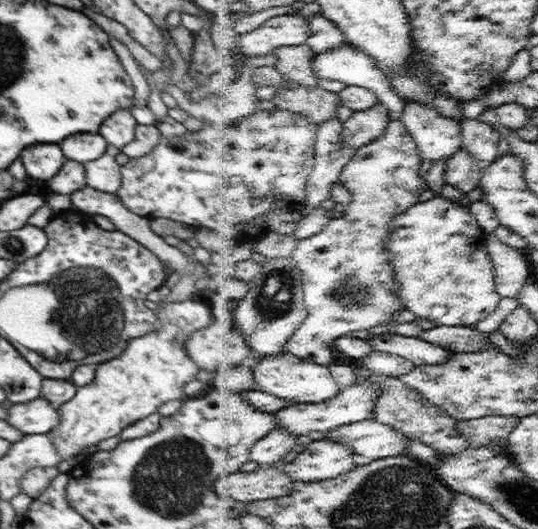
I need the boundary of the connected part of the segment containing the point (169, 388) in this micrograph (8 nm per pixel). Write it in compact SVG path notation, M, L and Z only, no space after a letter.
M206 295L159 303L159 329L129 339L119 356L97 364L93 382L77 387L75 396L59 405L59 424L49 432L62 461L79 458L86 447L118 436L126 426L157 413L161 404L186 399L183 386L195 381L201 370L185 351L185 340L193 330L207 328L213 322L212 312L213 299Z

